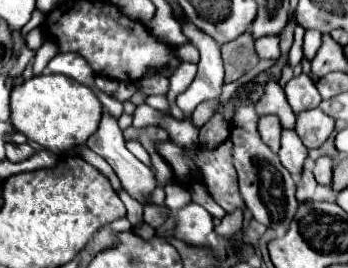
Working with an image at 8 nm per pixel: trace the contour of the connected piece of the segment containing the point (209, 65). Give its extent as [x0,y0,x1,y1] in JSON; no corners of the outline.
[177,16,223,114]

